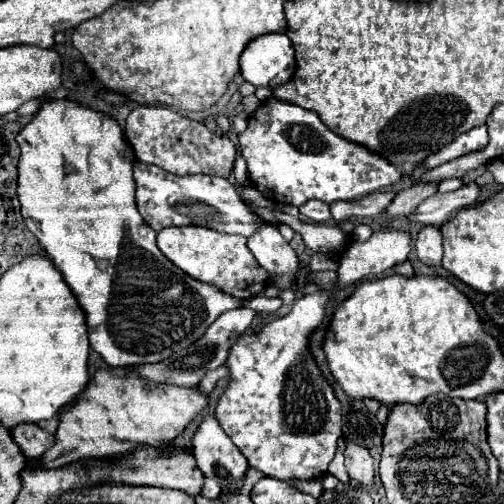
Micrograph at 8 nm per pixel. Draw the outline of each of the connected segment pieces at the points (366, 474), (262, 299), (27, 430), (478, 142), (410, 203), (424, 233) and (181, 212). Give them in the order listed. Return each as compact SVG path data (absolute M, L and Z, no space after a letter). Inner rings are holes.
M347 442L345 450L345 466L349 470L349 478L357 480L363 486L373 484L375 472L373 472L373 458L363 446L355 446L353 442Z
M264 295L255 296L251 299L244 300L243 306L251 308L256 312L274 312L282 306L280 298L268 298Z
M19 424L11 430L11 434L29 460L39 458L55 442L55 438L45 430L41 430L37 424Z
M477 126L477 128L471 128L469 132L463 132L461 136L457 136L451 144L447 144L445 148L441 148L439 152L427 156L427 160L423 164L419 164L419 168L423 170L429 170L429 168L435 168L439 164L445 164L449 160L455 160L471 150L479 150L487 144L487 126Z
M417 184L411 186L399 194L395 194L391 206L387 206L385 214L389 218L397 218L397 216L411 216L415 214L415 208L423 202L423 198L429 198L431 194L437 192L437 184Z
M423 226L415 238L415 250L423 264L439 266L443 258L443 236L437 226Z
M137 162L133 168L133 176L137 182L137 208L139 214L143 216L143 220L155 230L163 230L167 226L203 226L203 228L211 228L223 234L241 234L245 238L253 236L259 230L259 224L273 224L279 226L279 222L269 222L263 216L257 216L255 212L251 212L251 208L247 208L247 204L243 204L241 196L237 194L237 190L233 188L233 184L225 178L219 176L207 176L207 174L195 174L195 176L175 176L171 172L163 172L163 168L155 168L153 164L143 164Z

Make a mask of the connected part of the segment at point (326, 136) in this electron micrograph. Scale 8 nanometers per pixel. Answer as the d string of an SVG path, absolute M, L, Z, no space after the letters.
M277 98L261 102L255 114L249 116L247 130L239 134L239 146L247 160L249 180L271 202L301 206L311 198L327 204L335 200L355 200L387 184L395 184L403 176L401 168L393 168L391 162L363 148L363 144L329 132L317 112Z

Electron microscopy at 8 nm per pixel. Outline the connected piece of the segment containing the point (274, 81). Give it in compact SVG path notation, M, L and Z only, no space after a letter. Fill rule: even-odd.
M265 34L241 54L241 76L253 86L277 88L295 74L295 50L287 34Z

